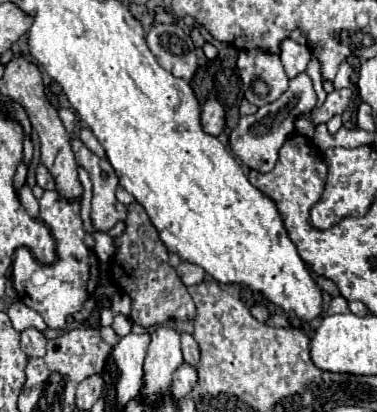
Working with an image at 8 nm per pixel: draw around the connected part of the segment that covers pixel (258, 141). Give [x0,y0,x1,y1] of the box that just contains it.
[230,74,316,174]

